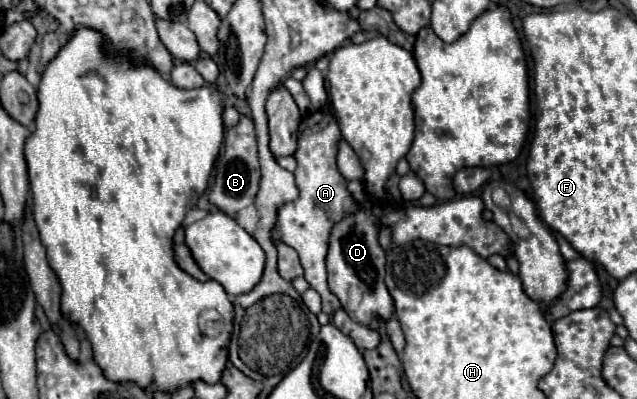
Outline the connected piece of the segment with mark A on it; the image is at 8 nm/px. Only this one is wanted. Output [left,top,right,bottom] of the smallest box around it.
[272,113,358,315]

